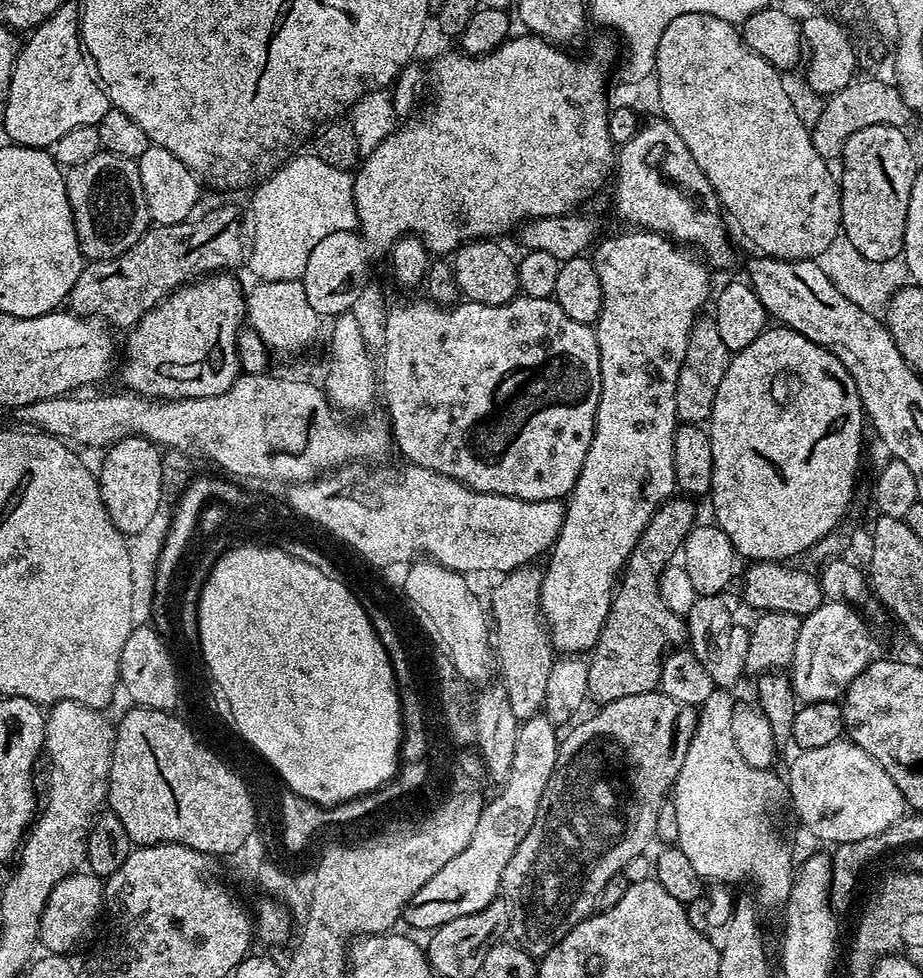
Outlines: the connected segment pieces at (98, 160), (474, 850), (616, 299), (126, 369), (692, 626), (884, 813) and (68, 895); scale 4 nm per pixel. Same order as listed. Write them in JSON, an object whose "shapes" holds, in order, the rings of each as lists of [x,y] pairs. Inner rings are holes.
{"shapes":[[[[101,150],[90,158],[90,162],[82,162],[78,166],[67,169],[64,185],[72,211],[72,221],[76,227],[76,237],[80,243],[80,253],[85,261],[109,260],[115,256],[121,256],[142,234],[148,231],[150,221],[148,219],[148,207],[146,206],[146,194],[142,194],[142,182],[140,181],[140,165],[135,160],[127,160],[113,152]]],[[[537,714],[519,725],[513,766],[508,780],[499,789],[500,796],[481,807],[480,821],[474,830],[474,838],[470,838],[470,846],[466,846],[458,858],[450,858],[450,862],[446,862],[446,866],[442,866],[418,894],[414,894],[403,914],[410,927],[435,930],[446,922],[454,922],[454,918],[478,914],[478,910],[490,906],[490,902],[501,895],[500,879],[506,870],[506,862],[514,858],[518,846],[526,834],[530,834],[530,826],[534,826],[546,782],[550,782],[554,770],[557,747],[558,728],[547,716]]],[[[624,230],[621,236],[612,236],[609,240],[601,239],[599,243],[595,245],[594,253],[594,263],[596,269],[598,270],[598,278],[602,282],[602,294],[604,295],[604,301],[602,302],[602,314],[595,322],[596,337],[598,338],[598,346],[600,347],[600,365],[602,366],[602,390],[600,391],[600,401],[598,402],[598,414],[596,415],[596,425],[594,426],[594,438],[590,442],[590,450],[586,456],[586,462],[583,463],[582,470],[580,471],[580,476],[576,480],[576,484],[573,486],[570,493],[570,499],[567,501],[566,509],[564,512],[564,522],[562,524],[562,530],[560,531],[560,536],[556,539],[556,543],[552,545],[550,549],[550,555],[547,557],[548,569],[545,567],[542,572],[542,586],[540,587],[540,612],[544,615],[544,622],[548,629],[548,636],[552,640],[552,647],[557,653],[560,654],[584,654],[592,649],[593,646],[598,642],[598,634],[602,630],[602,626],[606,622],[606,614],[610,610],[612,605],[612,597],[614,595],[614,589],[618,584],[617,574],[623,573],[625,564],[628,563],[630,554],[634,550],[634,546],[638,542],[638,538],[642,534],[642,530],[646,530],[646,526],[650,522],[650,518],[656,513],[656,509],[660,505],[665,504],[668,499],[677,491],[676,487],[676,475],[674,474],[674,434],[676,433],[678,427],[678,421],[676,419],[676,387],[678,386],[678,378],[680,377],[680,367],[682,362],[686,358],[686,346],[690,342],[690,330],[695,326],[698,319],[698,313],[700,307],[704,303],[709,303],[710,292],[708,296],[708,272],[709,269],[706,267],[705,261],[701,259],[695,251],[689,250],[687,247],[681,246],[677,241],[667,237],[663,232],[650,232],[647,230]]],[[[222,271],[210,276],[202,276],[199,280],[194,280],[187,284],[181,284],[162,303],[154,305],[138,323],[132,325],[130,331],[127,333],[127,336],[129,335],[128,341],[122,344],[122,352],[128,355],[128,361],[120,368],[120,376],[124,379],[125,384],[123,387],[129,393],[153,400],[185,400],[186,398],[207,398],[208,396],[222,394],[226,390],[230,390],[230,386],[242,372],[236,343],[238,342],[240,329],[246,320],[246,292],[245,289],[240,289],[240,284],[234,277],[228,275],[230,274],[227,271]]],[[[730,590],[712,595],[699,595],[686,612],[685,624],[688,628],[688,648],[695,654],[710,675],[715,687],[733,689],[734,684],[745,675],[746,652],[748,652],[750,632],[755,622],[755,611],[741,597]]],[[[847,738],[830,742],[830,746],[805,748],[795,753],[792,765],[786,776],[786,792],[792,795],[792,804],[796,807],[796,816],[804,823],[804,828],[812,836],[820,840],[829,840],[832,846],[858,842],[859,839],[870,838],[882,834],[888,827],[898,822],[905,815],[904,795],[894,786],[894,778],[886,774],[886,770],[866,750],[852,743]]],[[[77,870],[71,876],[67,876],[54,890],[50,890],[46,906],[42,910],[40,919],[40,939],[43,951],[48,954],[72,954],[72,951],[91,934],[96,928],[96,923],[101,923],[104,912],[104,880],[92,875],[87,870]]]]}

